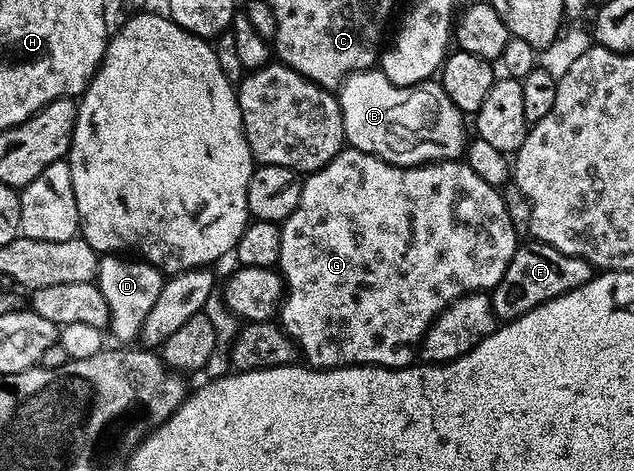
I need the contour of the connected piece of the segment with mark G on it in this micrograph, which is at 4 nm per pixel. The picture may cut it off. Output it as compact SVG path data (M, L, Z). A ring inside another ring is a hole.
M346 147L331 159L331 163L304 178L299 203L281 225L279 272L285 279L285 299L279 310L279 324L297 342L300 356L314 369L340 369L342 365L382 365L385 369L404 369L415 361L414 350L412 353L405 348L416 346L433 320L455 298L466 293L492 291L503 279L518 246L519 238L511 225L502 194L485 183L464 160L435 161L431 165L392 165L390 161L380 161L370 153Z

